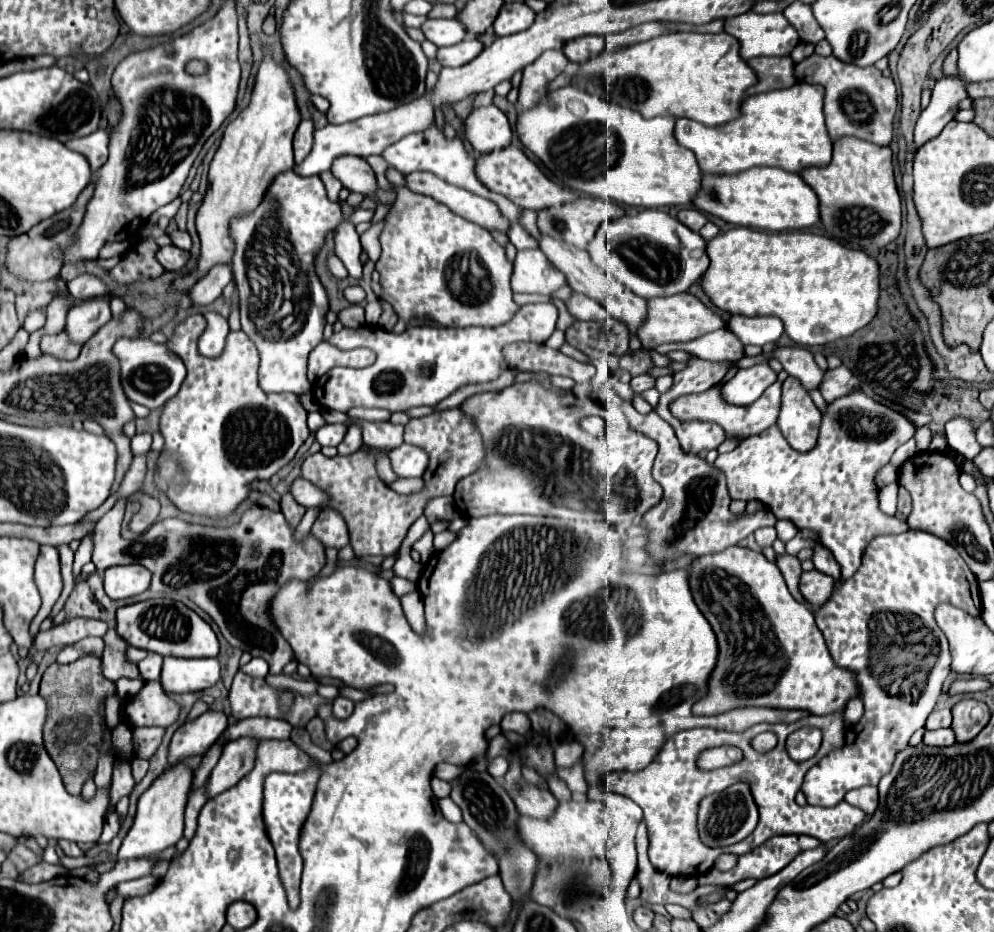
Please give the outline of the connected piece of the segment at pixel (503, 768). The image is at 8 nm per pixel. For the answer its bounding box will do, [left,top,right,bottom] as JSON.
[487,758,509,778]

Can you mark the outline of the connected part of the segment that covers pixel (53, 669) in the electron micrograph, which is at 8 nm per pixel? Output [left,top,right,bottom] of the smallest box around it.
[39,656,115,796]

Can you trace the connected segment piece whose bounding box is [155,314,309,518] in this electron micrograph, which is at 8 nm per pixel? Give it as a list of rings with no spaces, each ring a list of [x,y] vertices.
[[[191,314],[189,318],[185,318],[183,322],[177,324],[173,336],[165,342],[165,346],[175,352],[187,366],[187,378],[181,386],[181,390],[177,392],[177,396],[173,396],[173,400],[169,400],[163,406],[161,418],[159,418],[159,432],[165,438],[165,446],[161,452],[161,458],[157,462],[157,474],[155,474],[155,482],[157,486],[173,500],[173,504],[189,514],[201,514],[201,516],[211,516],[211,518],[219,518],[219,516],[227,516],[229,512],[233,512],[237,508],[237,504],[241,504],[247,496],[249,496],[249,484],[253,480],[269,480],[275,472],[279,472],[287,462],[293,460],[295,452],[299,450],[299,446],[309,438],[309,428],[307,428],[307,410],[301,404],[291,404],[293,400],[289,400],[289,394],[267,394],[259,388],[257,384],[257,368],[259,368],[259,352],[255,348],[255,344],[245,336],[245,332],[229,332],[223,354],[217,358],[207,358],[198,353],[197,341],[206,327],[206,320],[202,314]]]

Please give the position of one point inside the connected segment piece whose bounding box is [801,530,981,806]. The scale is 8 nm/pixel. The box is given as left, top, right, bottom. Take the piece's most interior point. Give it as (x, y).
(879, 623)

